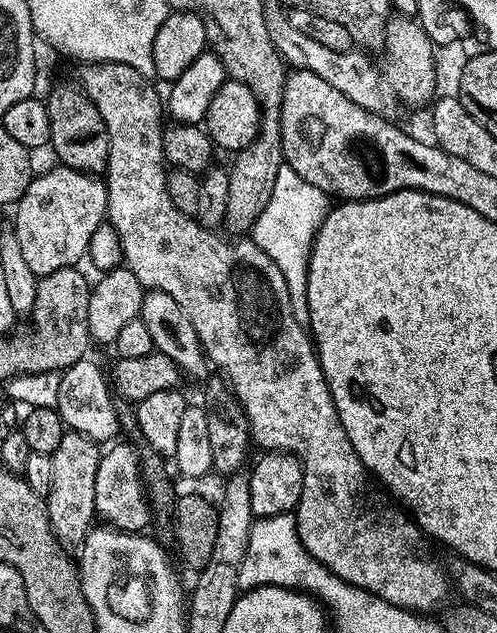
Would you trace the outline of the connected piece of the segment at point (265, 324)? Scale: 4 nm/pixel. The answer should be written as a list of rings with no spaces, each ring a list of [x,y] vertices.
[[[86,62],[81,68],[81,87],[98,107],[108,126],[110,153],[104,173],[106,215],[108,223],[122,240],[125,267],[140,278],[143,289],[166,291],[183,308],[195,327],[207,361],[230,379],[233,395],[246,409],[253,443],[257,447],[259,444],[262,450],[294,453],[302,461],[303,492],[296,507],[300,542],[329,572],[344,582],[365,588],[373,596],[384,598],[401,608],[409,608],[411,612],[429,613],[434,596],[440,595],[446,584],[448,588],[443,569],[437,563],[432,568],[426,568],[426,564],[410,560],[410,548],[406,548],[406,540],[402,540],[402,532],[398,532],[398,528],[390,528],[390,524],[366,528],[366,524],[362,524],[362,512],[350,512],[350,488],[354,488],[354,484],[362,484],[362,469],[365,466],[340,422],[330,388],[326,385],[326,376],[318,364],[315,345],[307,329],[294,316],[280,266],[276,266],[276,262],[268,258],[268,254],[264,254],[253,239],[239,239],[242,240],[239,244],[229,248],[218,237],[217,231],[202,227],[195,217],[185,216],[172,204],[166,189],[168,172],[162,153],[164,104],[160,92],[158,96],[147,77],[127,64]]]

